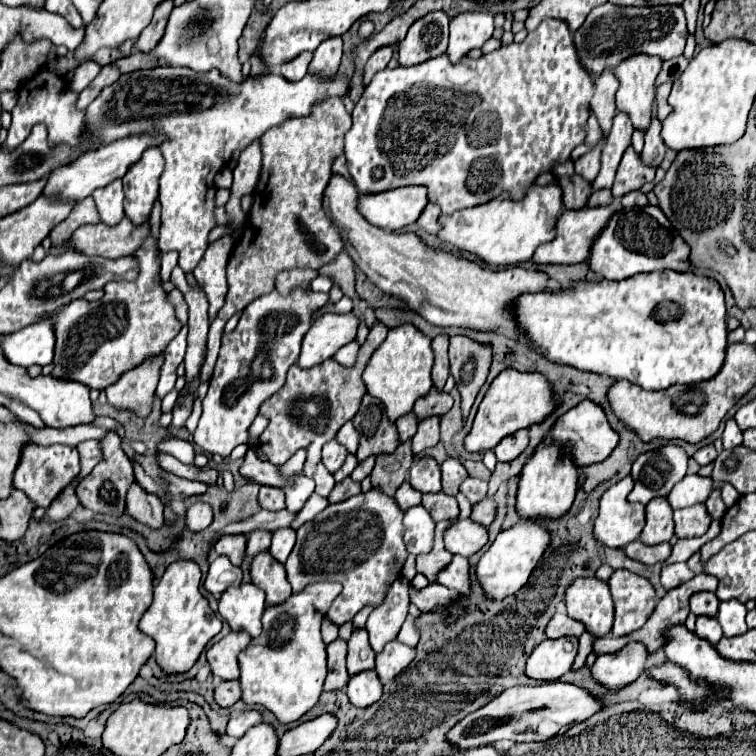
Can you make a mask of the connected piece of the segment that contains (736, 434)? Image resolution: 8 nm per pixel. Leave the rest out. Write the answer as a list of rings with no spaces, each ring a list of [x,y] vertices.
[[[734,419],[726,421],[726,429],[724,429],[724,435],[722,435],[722,441],[724,441],[724,449],[734,449],[734,447],[742,445],[742,431],[736,427]]]

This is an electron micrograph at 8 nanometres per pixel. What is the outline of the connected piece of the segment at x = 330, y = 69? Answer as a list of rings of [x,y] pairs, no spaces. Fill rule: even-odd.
[[[340,37],[326,39],[314,51],[314,59],[308,67],[308,73],[326,81],[336,75],[338,65],[340,65],[340,57],[342,57],[342,39]]]

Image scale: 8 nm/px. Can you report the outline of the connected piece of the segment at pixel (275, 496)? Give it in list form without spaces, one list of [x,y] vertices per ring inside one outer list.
[[[260,487],[260,507],[268,511],[284,509],[284,493],[278,487]]]

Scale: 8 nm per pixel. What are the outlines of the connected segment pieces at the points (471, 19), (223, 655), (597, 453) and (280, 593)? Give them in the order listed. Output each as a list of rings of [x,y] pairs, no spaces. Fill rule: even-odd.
[[[464,13],[450,21],[450,45],[448,59],[456,63],[466,57],[468,51],[480,49],[494,31],[494,15],[492,13]]]
[[[232,631],[224,639],[214,643],[206,651],[206,659],[208,659],[208,665],[212,669],[212,675],[222,679],[222,681],[238,679],[238,675],[240,675],[238,653],[250,643],[250,639],[252,637],[244,631],[238,631],[238,633]]]
[[[582,401],[580,405],[572,407],[572,411],[564,413],[556,421],[556,425],[552,427],[548,437],[552,439],[552,443],[572,443],[572,457],[578,463],[578,467],[604,461],[614,451],[614,447],[618,445],[618,439],[620,439],[618,433],[610,427],[604,409],[592,401]]]
[[[268,551],[254,557],[250,577],[252,583],[266,593],[266,605],[282,605],[292,595],[292,589],[288,587],[284,575],[284,565],[276,563],[276,559],[268,555]]]

